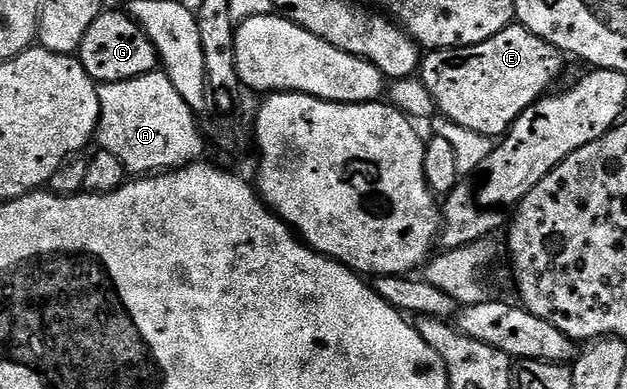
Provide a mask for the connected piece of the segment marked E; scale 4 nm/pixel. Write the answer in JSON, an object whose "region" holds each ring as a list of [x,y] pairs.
{"region":[[[510,25],[479,45],[428,52],[421,60],[419,78],[436,99],[437,110],[444,118],[480,135],[501,137],[528,107],[532,107],[552,88],[549,86],[560,77],[565,62],[566,56],[558,47],[543,41],[543,37],[531,33],[526,27]]]}

